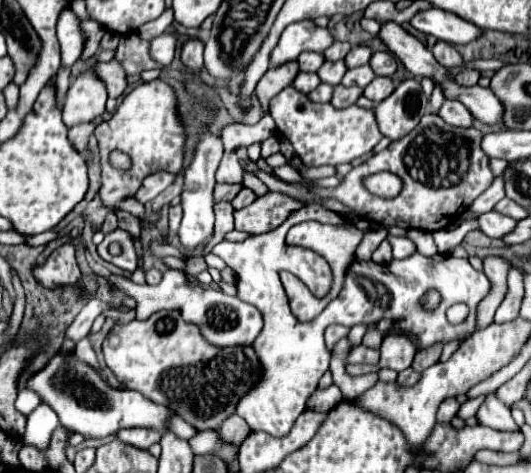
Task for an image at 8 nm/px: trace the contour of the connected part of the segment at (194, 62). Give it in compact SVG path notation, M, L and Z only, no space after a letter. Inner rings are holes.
M189 39L181 46L180 58L188 68L202 68L204 43L199 39Z

